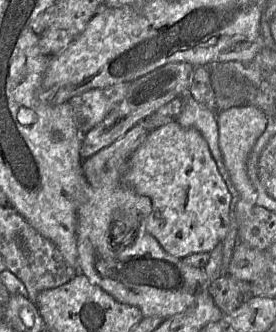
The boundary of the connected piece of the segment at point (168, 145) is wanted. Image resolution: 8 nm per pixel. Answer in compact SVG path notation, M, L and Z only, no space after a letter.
M176 121L165 124L159 128L148 132L145 140L138 147L138 149L128 159L125 172L123 174L123 181L126 185L132 188L137 194L147 196L151 200L152 211L148 217L144 220L145 230L151 234L161 245L161 247L173 257L182 259L188 255L194 253L210 253L220 241L222 241L230 228L232 221L231 211L231 194L226 186L225 181L220 175L216 162L214 161L208 144L202 134L195 128L184 128L180 126Z

